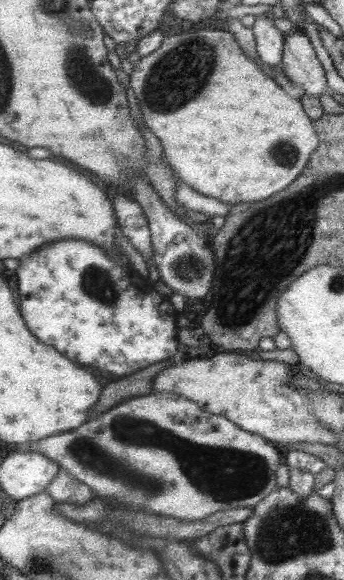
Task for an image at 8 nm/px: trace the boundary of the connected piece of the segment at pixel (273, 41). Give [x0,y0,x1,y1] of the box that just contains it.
[253,16,285,71]

